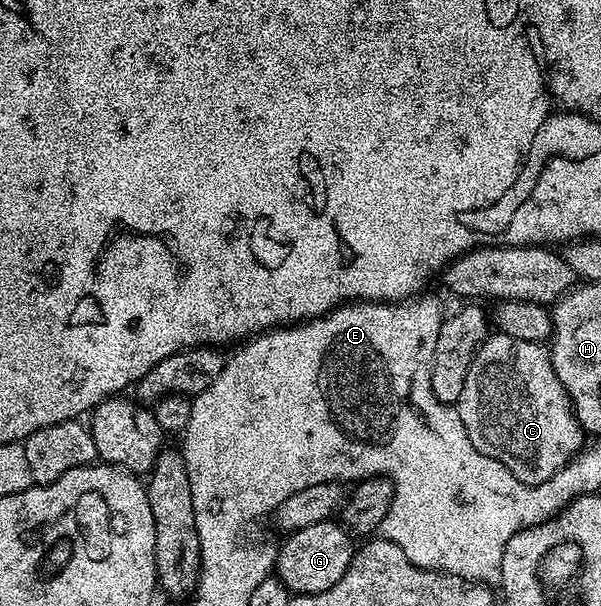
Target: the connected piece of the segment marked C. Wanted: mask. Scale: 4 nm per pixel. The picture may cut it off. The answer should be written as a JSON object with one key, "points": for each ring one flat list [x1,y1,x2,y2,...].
{"points":[[501,334,487,336,485,342,478,347,474,360,470,363,470,369,464,378,464,390,460,390,460,398,456,407,460,414,460,422,464,422,464,430,468,430,468,438,472,438,472,446,476,446,476,450,480,450,480,454,488,454,488,458,496,458,496,462,500,462,516,479,525,484,548,482,569,460,573,460,584,447,584,441,582,441,584,433,581,426,578,425,578,419,574,416,573,408,570,406,570,396,564,390,560,378,556,378,556,370,550,361,549,351,542,344,524,342,520,338,512,338]]}

